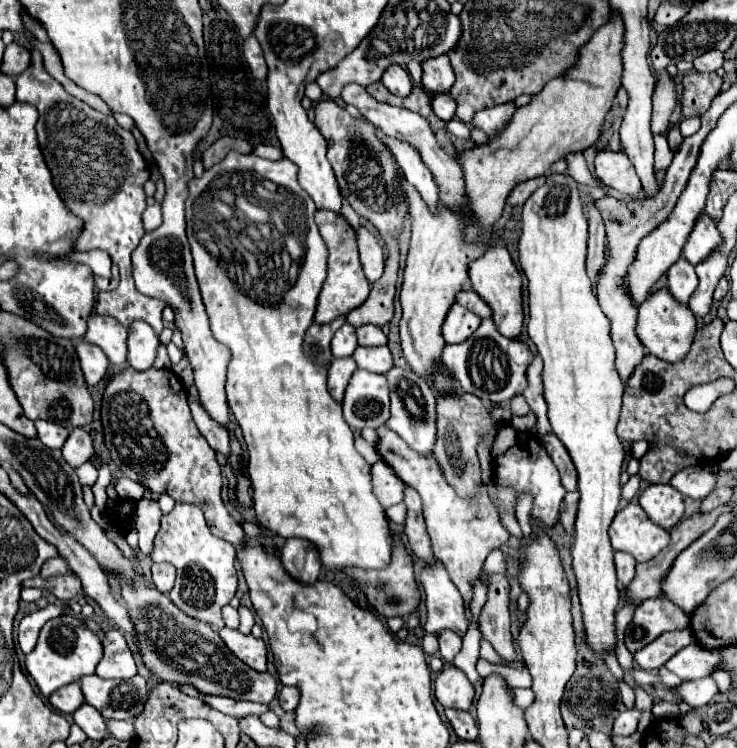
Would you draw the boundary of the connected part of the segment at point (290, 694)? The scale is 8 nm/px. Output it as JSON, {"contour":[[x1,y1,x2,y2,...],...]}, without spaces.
{"contour":[[283,687,281,693,279,693,279,703,283,707,283,711,293,711,299,703,299,689,295,687]]}

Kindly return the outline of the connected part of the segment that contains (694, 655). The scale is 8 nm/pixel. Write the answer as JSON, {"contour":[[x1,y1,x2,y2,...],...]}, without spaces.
{"contour":[[691,643,671,657,665,667,687,681,709,677,713,671,721,669,721,649,703,649,699,643]]}

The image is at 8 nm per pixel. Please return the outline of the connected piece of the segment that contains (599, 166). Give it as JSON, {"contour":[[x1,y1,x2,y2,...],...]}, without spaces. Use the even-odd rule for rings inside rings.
{"contour":[[599,151,595,157,595,175,619,193,635,197,641,191,635,167,623,151]]}

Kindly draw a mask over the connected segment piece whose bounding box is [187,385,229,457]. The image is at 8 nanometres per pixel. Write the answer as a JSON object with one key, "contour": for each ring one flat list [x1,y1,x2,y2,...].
{"contour":[[195,385,187,389,187,397,188,405,192,417,197,423,199,433,207,439,207,443,213,447,213,451,223,453,225,457,229,457,229,435,215,421,211,421,207,411,203,411,203,407,199,405,198,391]]}

